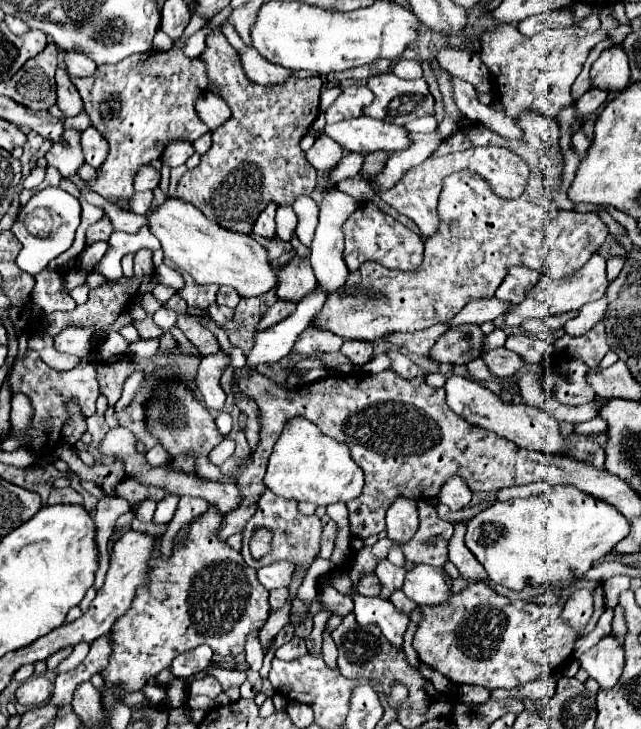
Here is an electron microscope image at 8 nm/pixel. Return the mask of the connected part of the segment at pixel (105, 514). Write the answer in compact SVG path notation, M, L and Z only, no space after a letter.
M104 497L97 503L93 514L96 528L96 542L99 549L99 568L95 573L94 588L98 591L105 581L109 568L108 538L113 532L117 519L131 510L129 503L119 497Z

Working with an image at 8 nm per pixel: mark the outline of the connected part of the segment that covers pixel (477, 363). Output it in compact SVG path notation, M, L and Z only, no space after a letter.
M473 359L473 361L469 361L465 367L467 367L467 373L469 373L471 379L491 381L491 375L489 375L489 371L487 371L487 365L485 365L481 359Z

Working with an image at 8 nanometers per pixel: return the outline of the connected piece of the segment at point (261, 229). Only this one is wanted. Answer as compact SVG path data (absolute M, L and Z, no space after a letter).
M269 205L257 219L255 227L253 227L253 233L259 235L259 237L265 237L265 239L275 239L277 233L275 233L275 211L277 207Z

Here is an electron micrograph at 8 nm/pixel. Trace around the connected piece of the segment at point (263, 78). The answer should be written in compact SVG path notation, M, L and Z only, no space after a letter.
M227 19L220 26L229 43L238 51L249 81L259 83L259 85L277 85L277 83L283 83L289 75L295 75L295 77L313 76L310 71L285 71L283 67L277 67L273 63L265 63L265 59L261 59L261 55L254 47L249 47L241 40Z

